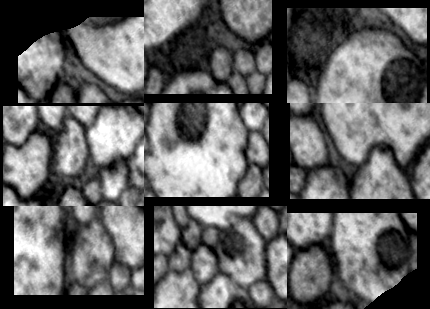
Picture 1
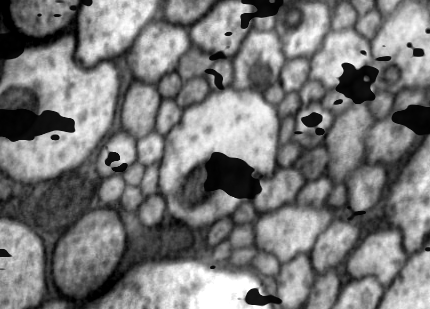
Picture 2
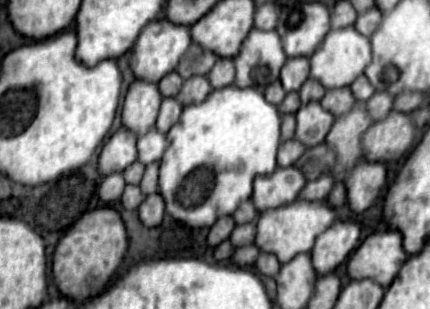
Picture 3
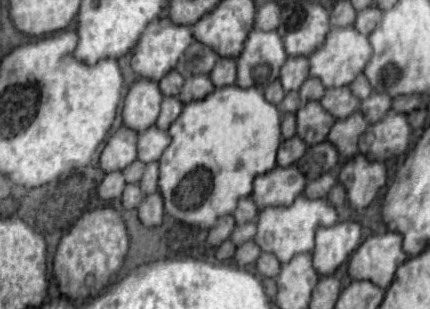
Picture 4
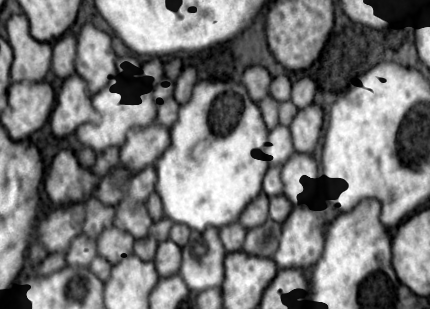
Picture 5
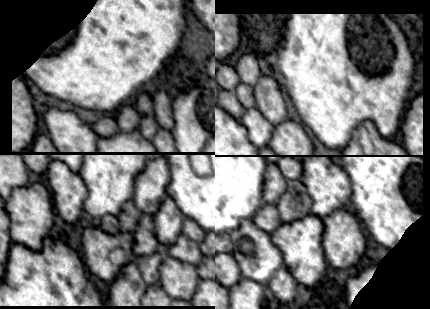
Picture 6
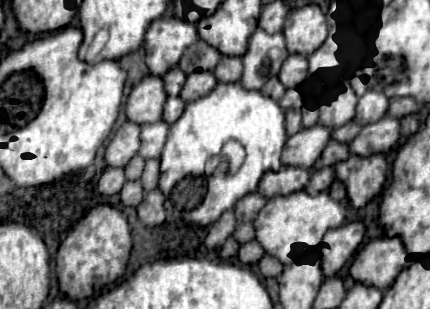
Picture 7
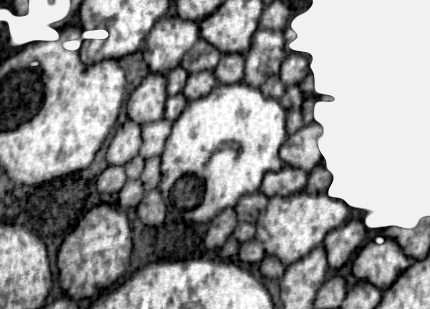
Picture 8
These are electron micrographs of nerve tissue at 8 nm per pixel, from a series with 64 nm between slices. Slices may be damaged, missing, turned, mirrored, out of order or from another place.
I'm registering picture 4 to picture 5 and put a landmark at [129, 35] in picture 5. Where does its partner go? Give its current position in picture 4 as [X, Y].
[257, 296]

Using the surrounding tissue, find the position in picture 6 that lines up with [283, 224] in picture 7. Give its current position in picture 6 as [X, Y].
[118, 162]

